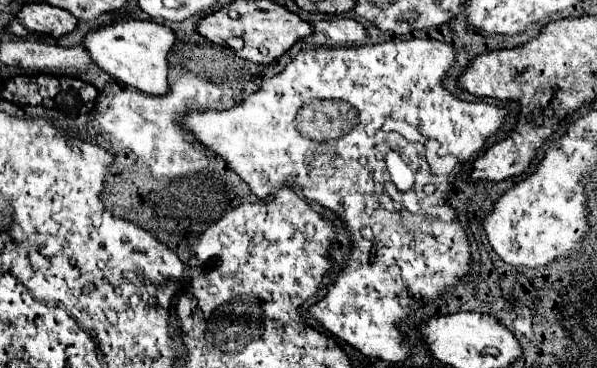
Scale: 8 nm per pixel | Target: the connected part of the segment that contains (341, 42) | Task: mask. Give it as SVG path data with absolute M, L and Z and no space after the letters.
M327 19L313 23L315 33L303 43L315 47L347 47L347 45L365 45L369 31L355 19Z

